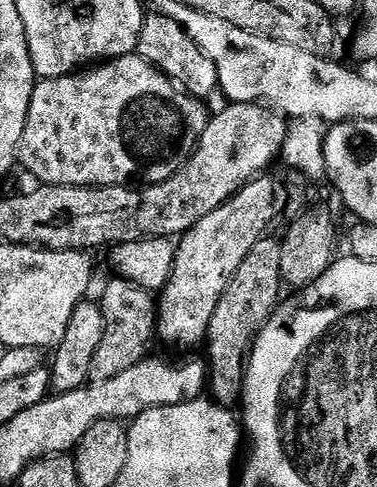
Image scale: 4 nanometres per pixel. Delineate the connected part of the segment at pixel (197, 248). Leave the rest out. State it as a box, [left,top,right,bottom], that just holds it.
[156,183,285,342]

